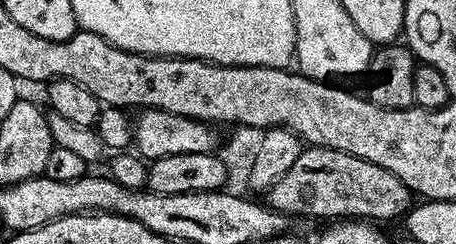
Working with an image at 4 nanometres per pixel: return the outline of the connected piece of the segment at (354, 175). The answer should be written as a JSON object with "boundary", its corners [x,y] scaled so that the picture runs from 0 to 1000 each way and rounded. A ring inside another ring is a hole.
{"boundary":[[[675,598],[643,660],[634,709],[590,787],[590,844],[632,889],[693,881],[700,898],[743,906],[750,881],[781,881],[787,906],[866,898],[890,885],[906,844],[906,787],[853,693],[818,676],[781,635],[719,602]],[[904,816],[904,820],[901,820]]]}

